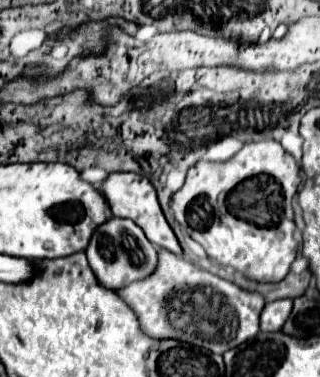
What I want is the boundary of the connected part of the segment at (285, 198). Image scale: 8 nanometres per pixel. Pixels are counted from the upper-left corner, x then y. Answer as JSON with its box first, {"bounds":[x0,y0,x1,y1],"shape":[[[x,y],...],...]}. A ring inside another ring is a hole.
{"bounds":[171,140,299,282],"shape":[[[261,140],[245,144],[231,160],[207,162],[199,160],[189,168],[185,184],[173,194],[171,210],[181,228],[197,240],[209,258],[221,266],[231,266],[243,272],[249,280],[279,282],[287,276],[291,262],[297,256],[297,240],[293,236],[293,196],[299,186],[299,166],[291,154],[275,140]]]}

